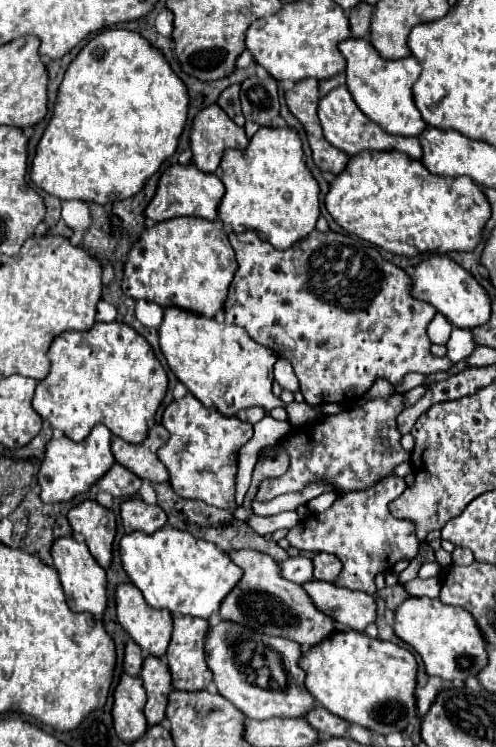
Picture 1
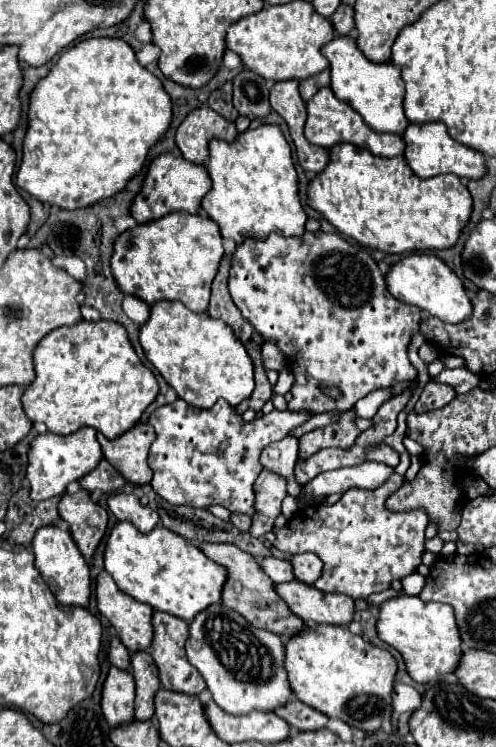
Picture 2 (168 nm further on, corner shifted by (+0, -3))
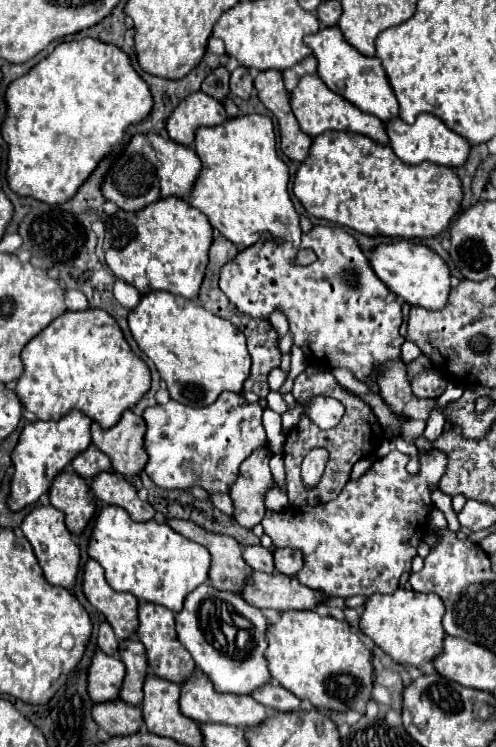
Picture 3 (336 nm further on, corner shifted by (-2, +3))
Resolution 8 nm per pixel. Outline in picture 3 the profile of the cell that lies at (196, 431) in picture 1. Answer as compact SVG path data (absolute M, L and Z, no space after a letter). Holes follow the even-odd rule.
M222 392L218 400L210 406L192 408L184 406L176 400L170 400L168 404L158 404L152 408L146 408L142 418L146 420L146 454L148 464L144 472L152 478L152 482L164 490L190 490L192 486L200 486L210 494L228 494L228 488L236 482L236 476L240 472L240 464L258 448L266 446L266 430L262 424L262 406L260 404L248 404L244 394L236 392Z

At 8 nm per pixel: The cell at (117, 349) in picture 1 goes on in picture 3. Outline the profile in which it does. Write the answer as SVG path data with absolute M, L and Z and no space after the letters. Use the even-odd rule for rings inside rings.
M88 308L82 312L64 312L50 326L46 326L36 338L32 338L22 350L24 374L16 384L16 394L24 408L38 416L38 420L60 420L70 410L80 410L98 422L102 428L112 428L120 414L136 406L142 396L150 390L152 374L144 360L140 360L128 342L116 320L100 308Z

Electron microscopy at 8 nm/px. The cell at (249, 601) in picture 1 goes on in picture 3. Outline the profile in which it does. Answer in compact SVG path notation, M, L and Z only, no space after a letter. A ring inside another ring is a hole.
M170 520L170 528L180 532L192 542L202 544L210 556L210 584L218 590L230 590L234 594L240 594L244 588L244 582L248 582L248 576L252 576L252 568L244 564L242 560L242 546L238 540L214 532L206 532L204 528L188 522L188 520Z

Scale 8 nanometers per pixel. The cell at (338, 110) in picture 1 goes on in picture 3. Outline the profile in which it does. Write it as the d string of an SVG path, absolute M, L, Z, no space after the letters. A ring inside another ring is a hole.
M304 76L304 80L300 80L296 90L290 94L290 102L292 102L292 110L300 122L302 132L306 132L312 138L320 136L326 130L342 130L342 132L350 130L356 134L364 134L364 136L376 140L378 144L388 144L386 126L376 116L356 110L352 102L344 100L340 94L336 94L328 86L324 86L320 76Z

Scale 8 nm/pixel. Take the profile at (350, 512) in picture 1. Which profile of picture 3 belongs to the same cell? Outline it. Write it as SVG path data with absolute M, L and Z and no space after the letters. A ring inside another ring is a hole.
M392 450L388 456L378 458L370 470L366 470L358 480L350 480L344 490L330 502L320 506L288 506L282 512L268 510L262 526L264 532L272 538L274 546L290 546L300 548L304 552L304 568L298 572L298 580L304 586L322 590L326 596L342 596L350 598L356 594L372 596L372 594L392 594L398 588L398 580L404 572L410 572L412 560L416 556L418 544L424 540L428 532L428 516L434 508L430 500L430 484L438 484L446 472L448 460L440 450L418 452L418 474L406 472L406 464L410 462L408 454Z

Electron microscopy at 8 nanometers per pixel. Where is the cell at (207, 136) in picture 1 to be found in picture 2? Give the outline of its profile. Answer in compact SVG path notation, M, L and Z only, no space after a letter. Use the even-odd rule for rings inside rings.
M200 106L192 110L176 128L176 146L182 156L194 164L204 164L208 158L208 142L220 138L232 142L238 136L234 122L222 118L210 106Z

